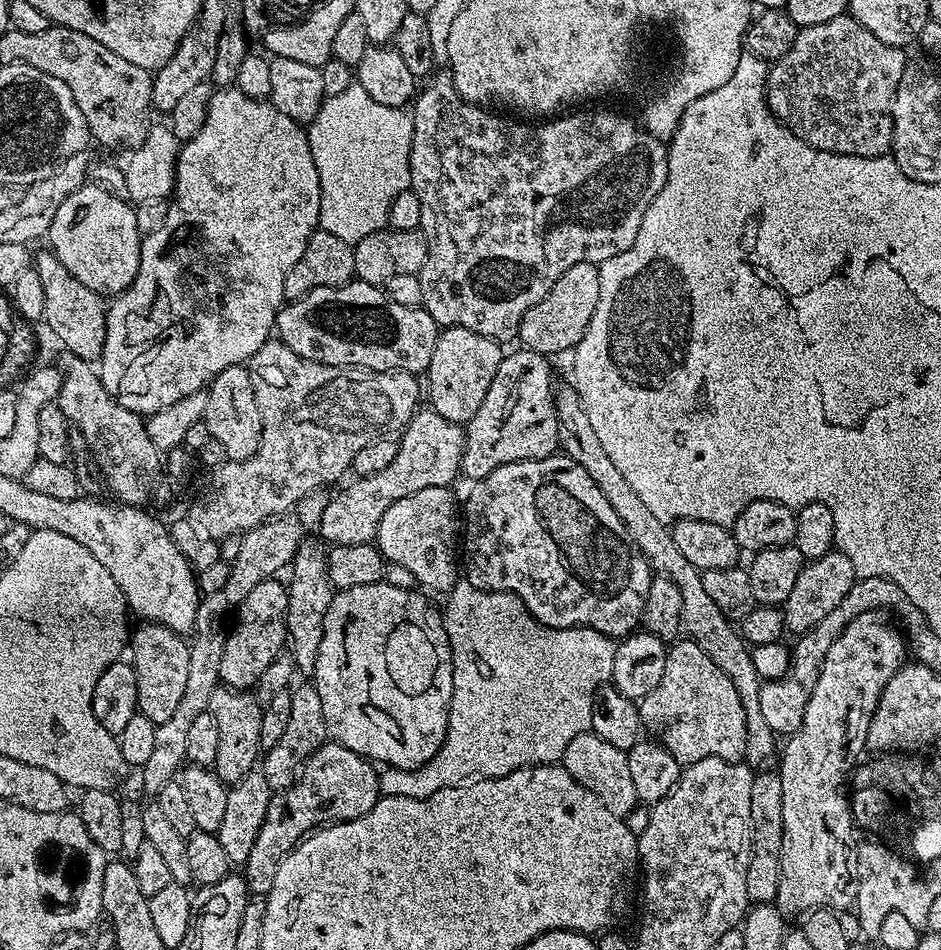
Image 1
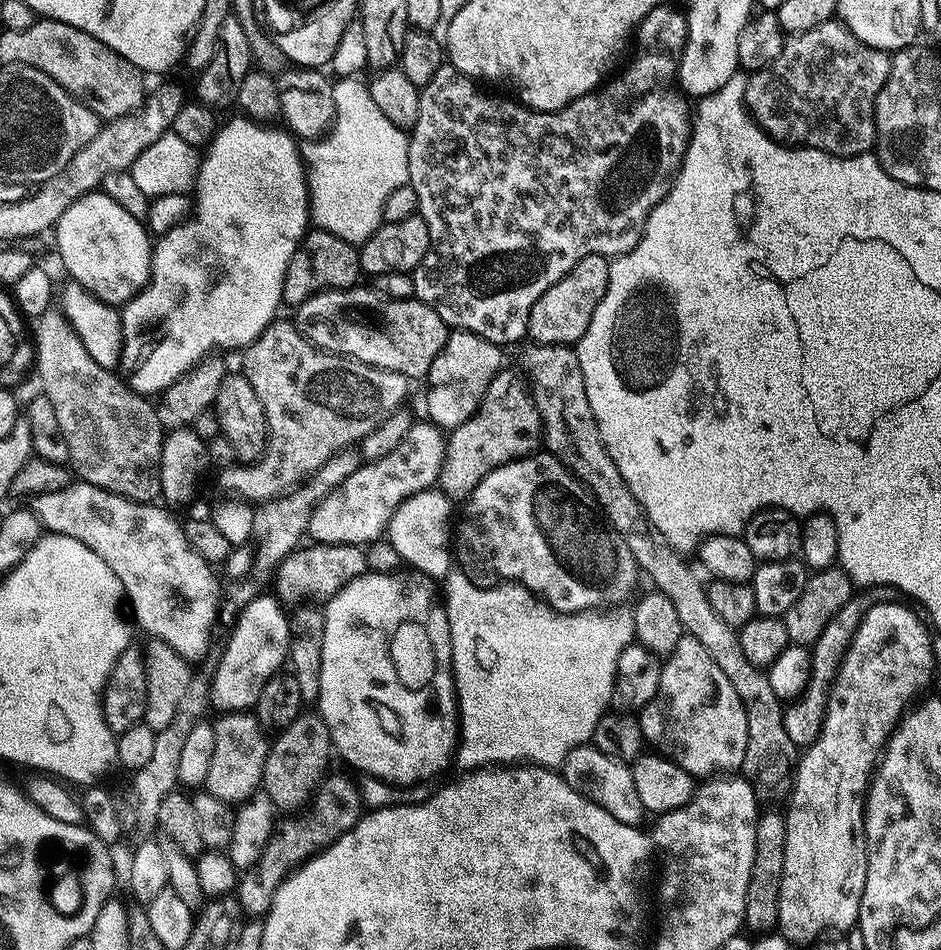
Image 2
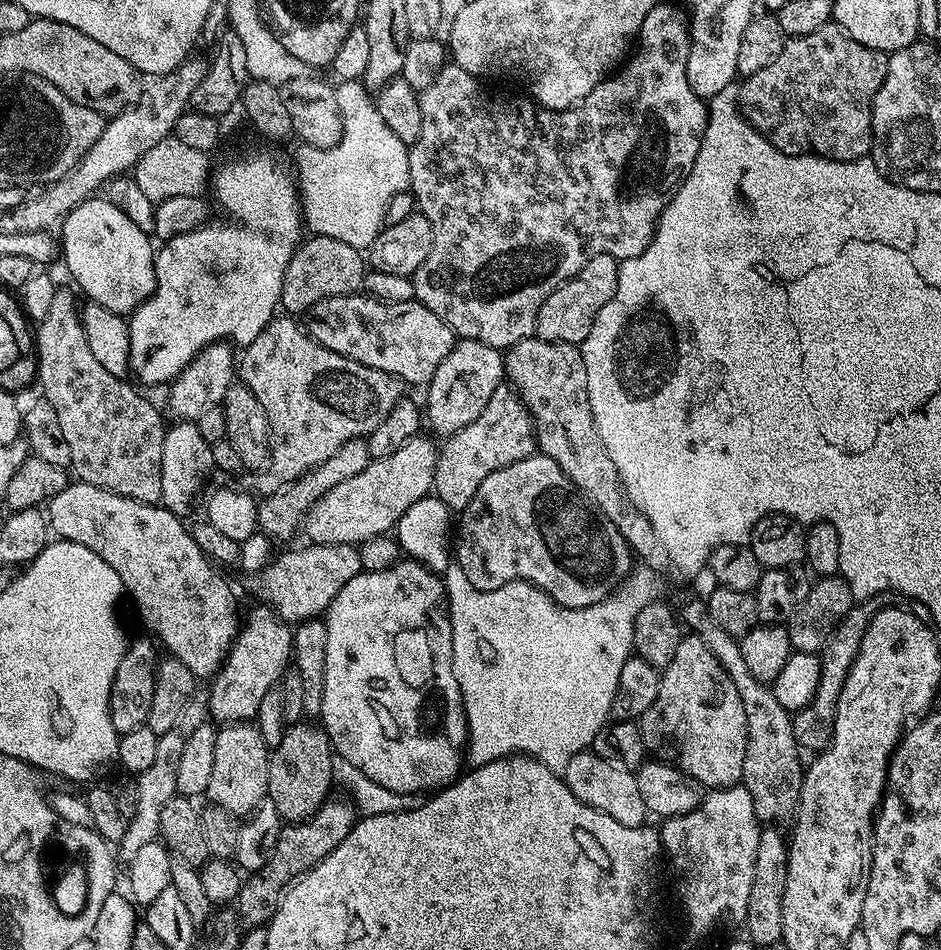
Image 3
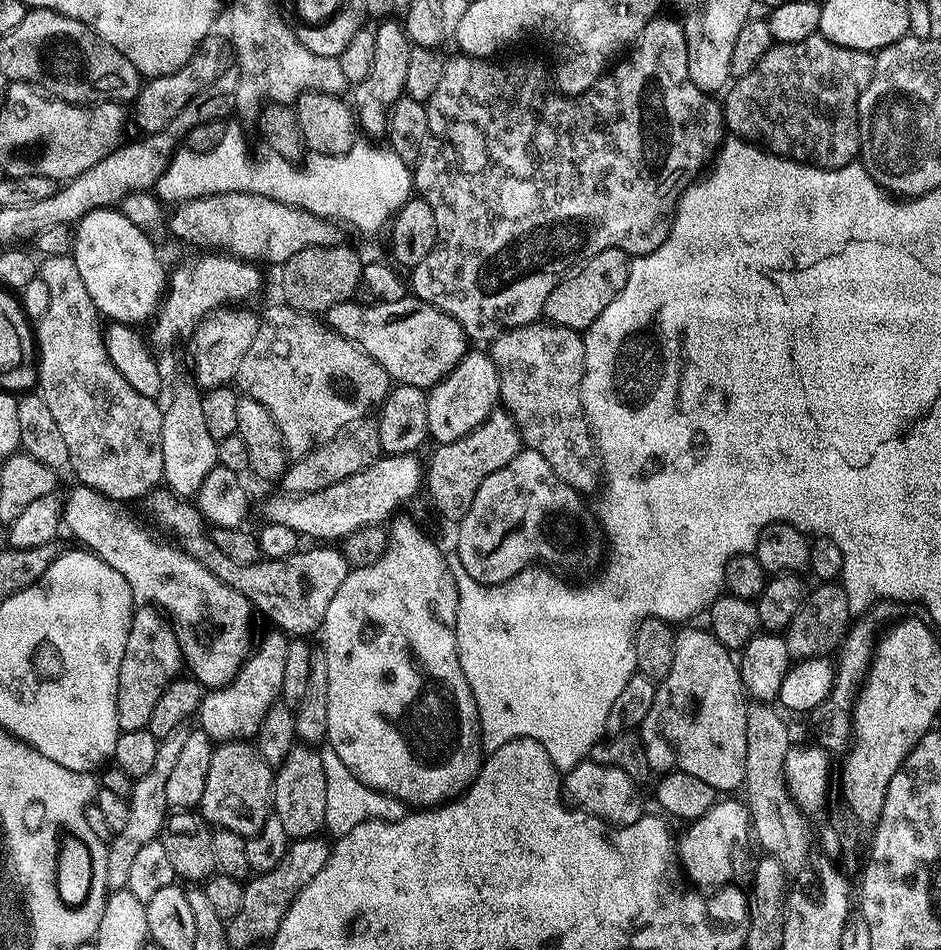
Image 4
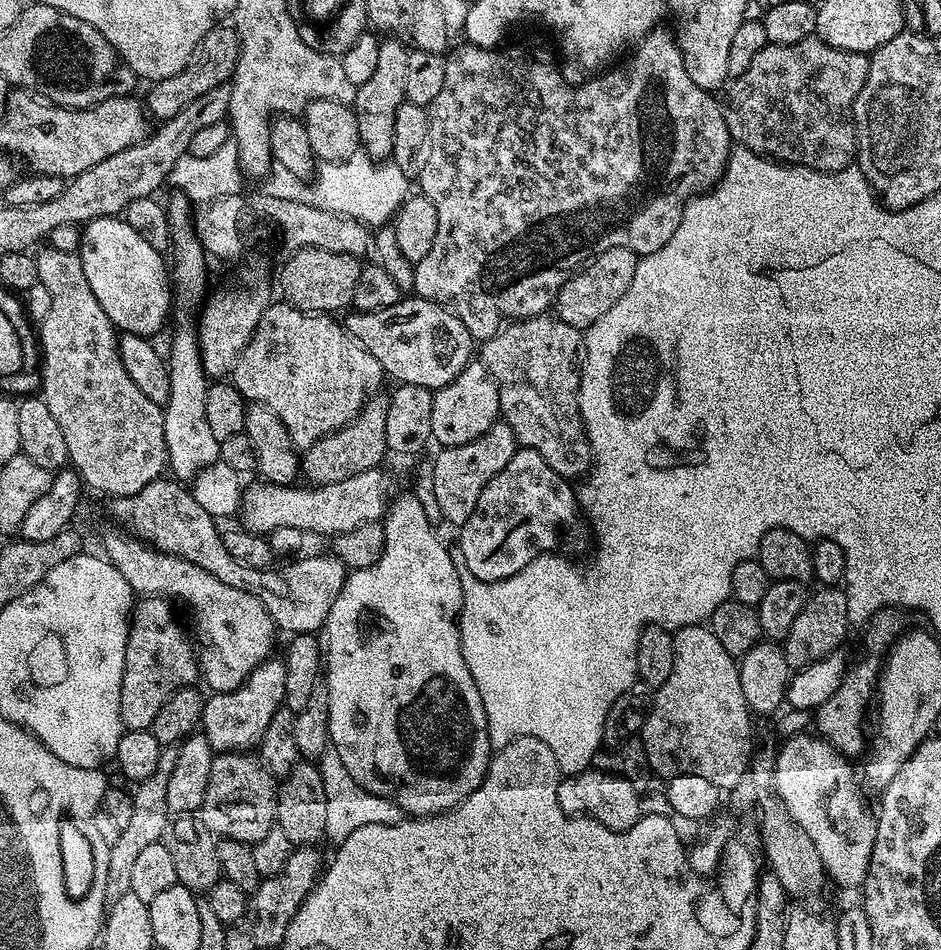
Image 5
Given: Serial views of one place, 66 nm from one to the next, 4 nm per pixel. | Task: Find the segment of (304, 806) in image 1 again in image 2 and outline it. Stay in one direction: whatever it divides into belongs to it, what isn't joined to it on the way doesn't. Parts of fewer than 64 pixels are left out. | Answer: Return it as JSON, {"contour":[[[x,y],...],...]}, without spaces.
{"contour":[[[340,772],[334,773],[333,776],[325,775],[316,785],[312,799],[303,811],[296,815],[285,815],[288,817],[279,821],[278,830],[273,831],[266,842],[258,862],[239,873],[234,895],[245,913],[252,918],[263,917],[274,902],[274,894],[278,886],[282,886],[284,879],[291,872],[295,872],[305,860],[316,855],[321,848],[328,847],[342,834],[349,832],[365,812],[364,795],[357,781],[355,784],[350,777],[343,776]]]}

